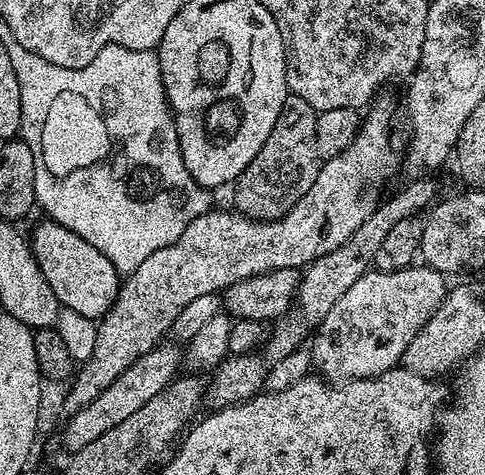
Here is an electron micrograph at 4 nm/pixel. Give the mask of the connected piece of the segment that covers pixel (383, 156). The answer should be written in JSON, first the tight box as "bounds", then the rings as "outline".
{"bounds":[64,102,399,415],"outline":[[[379,102],[370,104],[368,115],[362,116],[352,143],[339,156],[320,166],[313,189],[309,189],[289,213],[280,219],[256,221],[234,209],[212,209],[190,223],[173,245],[141,261],[141,265],[122,280],[115,304],[98,324],[92,356],[81,363],[66,388],[64,412],[72,415],[85,409],[85,405],[89,405],[93,397],[101,397],[137,357],[145,357],[145,353],[160,346],[163,334],[170,332],[177,313],[181,313],[189,301],[222,292],[237,281],[264,275],[267,271],[302,268],[325,253],[333,253],[333,249],[355,236],[377,206],[374,195],[363,190],[385,182],[399,171],[399,157],[391,144],[391,107]]]}

